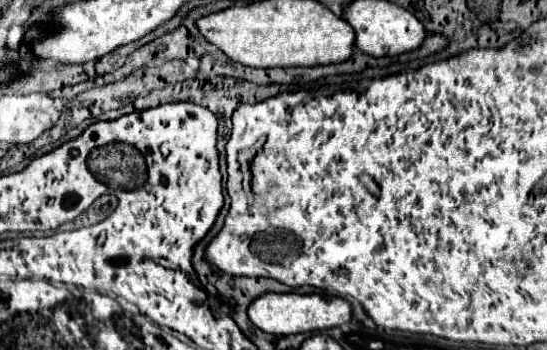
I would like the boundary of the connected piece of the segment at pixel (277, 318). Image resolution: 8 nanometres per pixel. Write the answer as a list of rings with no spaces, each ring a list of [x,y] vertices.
[[[285,292],[285,294],[263,294],[251,306],[247,308],[247,316],[251,324],[267,334],[301,334],[301,332],[313,332],[313,330],[327,330],[341,326],[349,322],[351,318],[351,306],[339,298],[339,296],[325,296],[325,294],[297,294],[297,292]]]

